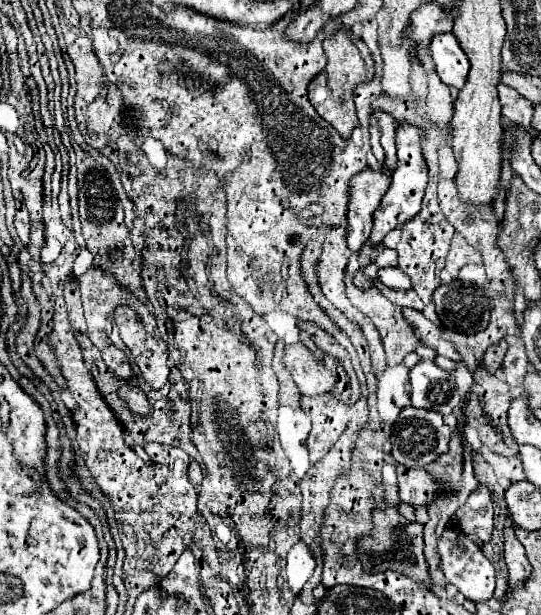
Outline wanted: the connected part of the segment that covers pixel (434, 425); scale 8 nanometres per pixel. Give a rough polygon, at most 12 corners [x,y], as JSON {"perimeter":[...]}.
{"perimeter":[[405,407],[391,455],[425,467],[447,451],[451,427],[435,411]]}

